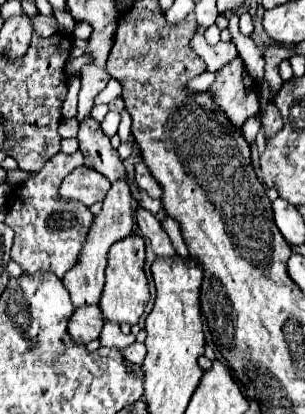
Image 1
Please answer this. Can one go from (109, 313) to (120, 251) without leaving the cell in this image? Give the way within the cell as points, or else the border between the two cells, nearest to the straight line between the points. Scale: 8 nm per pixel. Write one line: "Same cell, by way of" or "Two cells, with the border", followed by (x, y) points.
Same cell, by way of (114, 282)

